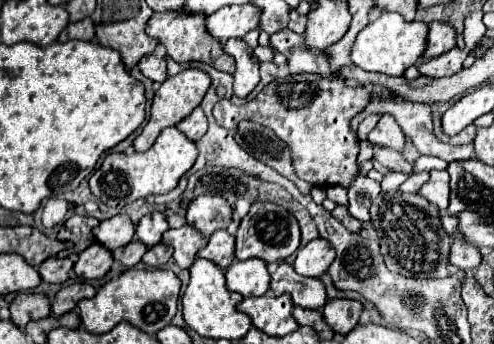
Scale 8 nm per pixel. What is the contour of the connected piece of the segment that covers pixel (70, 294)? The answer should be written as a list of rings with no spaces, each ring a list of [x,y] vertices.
[[[75,282],[71,286],[63,286],[57,296],[55,296],[55,302],[51,304],[51,310],[53,310],[53,316],[61,316],[61,314],[67,314],[71,312],[79,300],[83,298],[93,298],[95,296],[95,288],[87,282]]]

